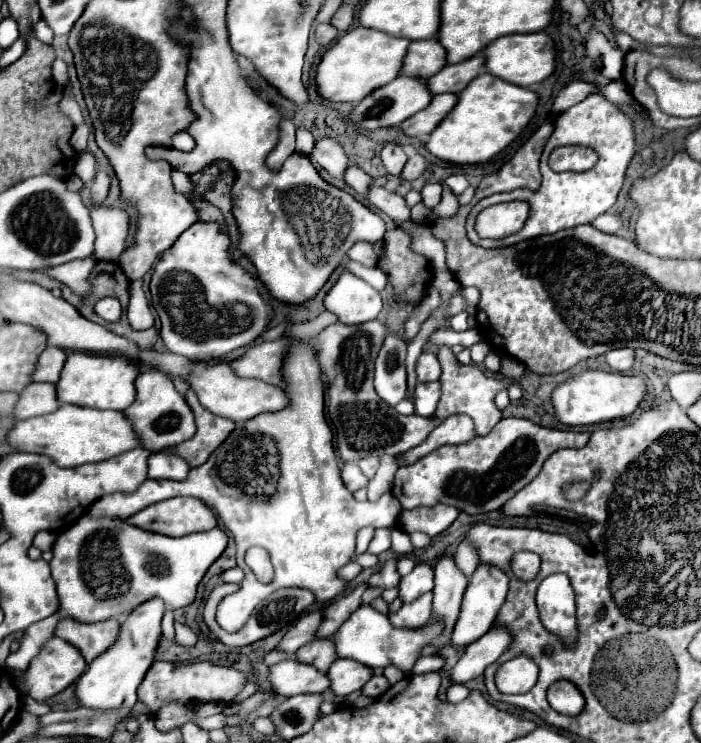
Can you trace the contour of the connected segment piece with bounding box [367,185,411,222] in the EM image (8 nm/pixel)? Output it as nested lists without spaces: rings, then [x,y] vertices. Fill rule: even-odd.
[[[372,187],[367,199],[379,210],[391,214],[395,221],[403,222],[411,219],[411,210],[407,206],[404,197],[386,191],[384,187]]]

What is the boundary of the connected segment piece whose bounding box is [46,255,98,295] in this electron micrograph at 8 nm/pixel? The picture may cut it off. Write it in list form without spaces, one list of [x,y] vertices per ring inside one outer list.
[[[90,255],[86,259],[76,259],[76,261],[52,267],[46,273],[54,279],[60,279],[62,283],[68,283],[70,289],[84,295],[84,293],[88,293],[88,275],[90,275],[92,267],[96,265],[96,261],[98,261],[96,255]]]

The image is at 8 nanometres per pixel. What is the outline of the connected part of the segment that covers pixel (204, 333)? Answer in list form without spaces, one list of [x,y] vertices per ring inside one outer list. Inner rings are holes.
[[[194,223],[164,251],[152,273],[150,293],[168,351],[192,361],[218,359],[252,343],[272,319],[272,307],[260,297],[258,281],[228,259],[228,247],[230,239],[216,223]]]

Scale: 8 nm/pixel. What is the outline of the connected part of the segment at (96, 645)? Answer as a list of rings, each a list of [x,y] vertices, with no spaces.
[[[60,619],[54,635],[78,647],[86,663],[90,663],[116,641],[118,627],[120,623],[116,619],[106,619],[100,623],[76,623],[74,619]]]

